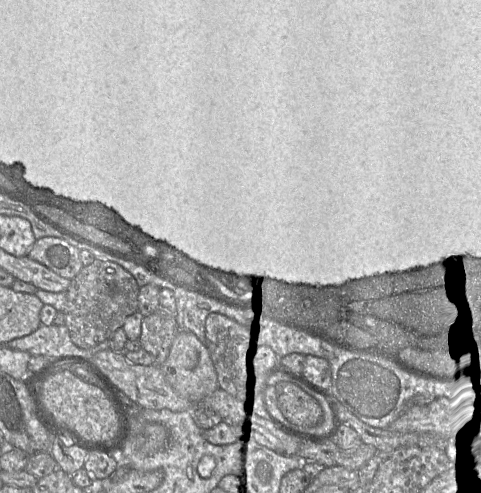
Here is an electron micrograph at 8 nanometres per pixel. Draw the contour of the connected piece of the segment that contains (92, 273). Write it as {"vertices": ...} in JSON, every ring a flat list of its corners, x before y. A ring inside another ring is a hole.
{"vertices":[[95,259,83,266,71,280,66,291,66,306,62,312,72,342,89,349,107,341,125,320,138,309,139,285,136,279,118,264]]}

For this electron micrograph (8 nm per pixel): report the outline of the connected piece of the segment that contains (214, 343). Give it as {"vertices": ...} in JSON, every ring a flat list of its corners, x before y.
{"vertices":[[210,313,205,320,205,335,218,387,250,407,253,405,253,375,250,376,250,344,244,329,224,315]]}

